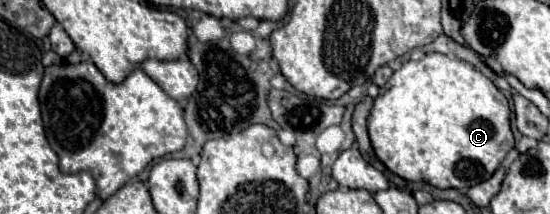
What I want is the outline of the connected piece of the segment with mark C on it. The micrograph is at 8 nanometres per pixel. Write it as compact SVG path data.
M426 53L418 61L404 63L386 81L372 103L368 117L368 135L376 157L398 177L422 181L440 189L470 189L500 167L506 153L514 147L510 131L510 107L494 83L476 71L470 63L450 59L442 53Z

